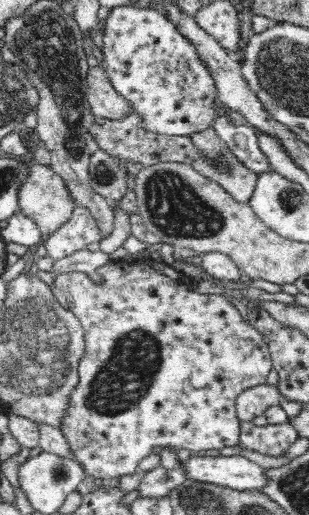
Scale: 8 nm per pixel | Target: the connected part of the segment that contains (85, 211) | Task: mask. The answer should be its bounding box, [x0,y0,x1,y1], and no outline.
[44,205,100,261]

